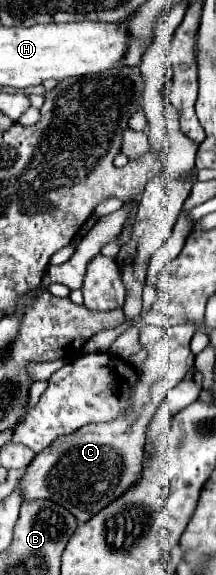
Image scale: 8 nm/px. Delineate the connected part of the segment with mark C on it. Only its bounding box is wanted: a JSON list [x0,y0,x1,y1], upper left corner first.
[18,321,196,523]

